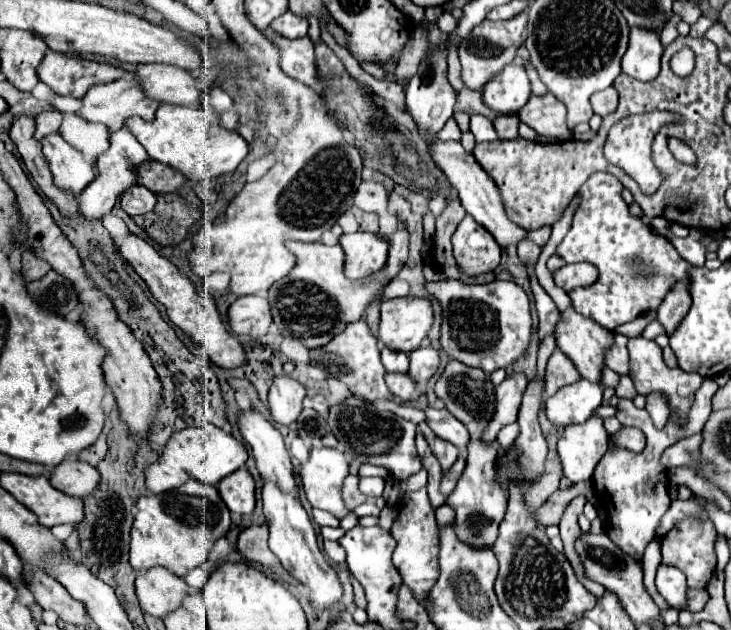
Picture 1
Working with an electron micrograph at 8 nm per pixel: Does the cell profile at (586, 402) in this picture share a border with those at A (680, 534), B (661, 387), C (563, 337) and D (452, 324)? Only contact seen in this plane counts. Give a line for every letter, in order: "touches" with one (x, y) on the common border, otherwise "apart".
A: apart
B: apart
C: touches (590, 380)
D: apart

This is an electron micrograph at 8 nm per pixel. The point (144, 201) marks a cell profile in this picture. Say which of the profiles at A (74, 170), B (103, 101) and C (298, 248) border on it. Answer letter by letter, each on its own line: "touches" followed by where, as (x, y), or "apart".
A: apart
B: apart
C: apart

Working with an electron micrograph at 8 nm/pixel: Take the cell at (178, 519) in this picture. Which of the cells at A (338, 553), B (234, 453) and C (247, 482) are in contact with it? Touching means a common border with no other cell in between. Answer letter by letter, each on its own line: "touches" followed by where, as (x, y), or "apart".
A: apart
B: touches (183, 483)
C: touches (222, 499)

